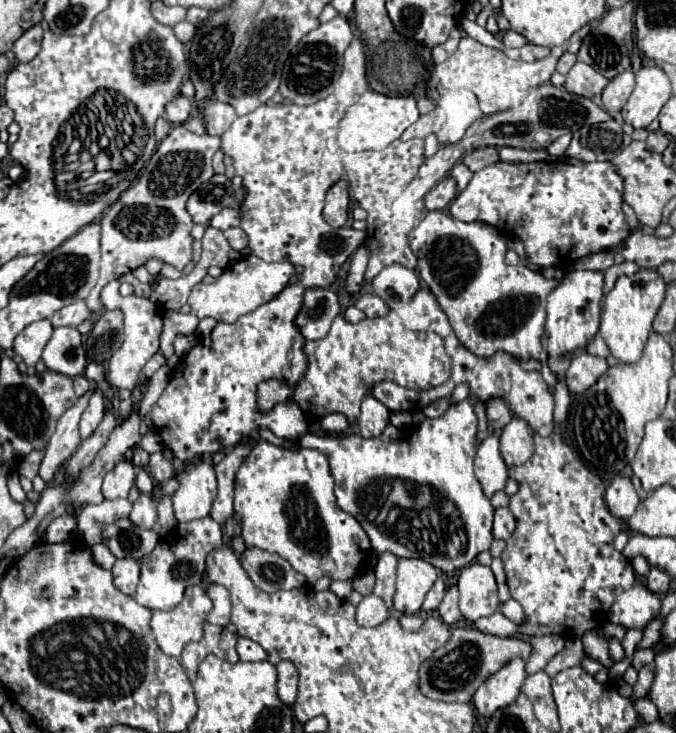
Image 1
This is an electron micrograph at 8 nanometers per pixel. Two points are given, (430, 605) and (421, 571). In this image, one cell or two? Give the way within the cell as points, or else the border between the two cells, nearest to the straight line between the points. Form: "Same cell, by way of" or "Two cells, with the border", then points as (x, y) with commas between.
Two cells, with the border (421, 613), (421, 606), (425, 601), (427, 592), (433, 587), (436, 579), (440, 577)

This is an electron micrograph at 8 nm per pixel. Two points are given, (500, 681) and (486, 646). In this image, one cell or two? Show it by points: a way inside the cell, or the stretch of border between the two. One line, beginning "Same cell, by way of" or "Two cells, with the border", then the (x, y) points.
Two cells, with the border (472, 703), (473, 694), (491, 674), (498, 672), (499, 668), (502, 668), (509, 660), (519, 657), (526, 661)

